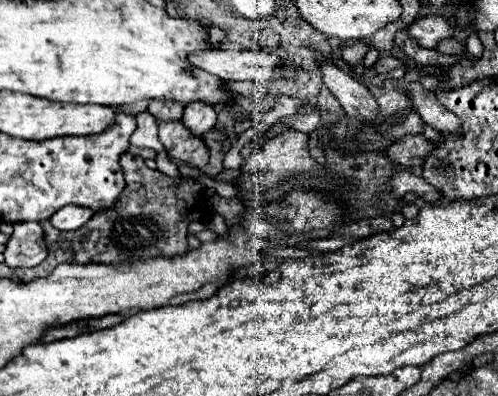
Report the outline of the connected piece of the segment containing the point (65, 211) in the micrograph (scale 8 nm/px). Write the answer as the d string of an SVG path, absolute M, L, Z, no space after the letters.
M64 206L50 216L50 222L58 230L78 230L82 224L88 222L90 216L90 210L82 210L82 206Z

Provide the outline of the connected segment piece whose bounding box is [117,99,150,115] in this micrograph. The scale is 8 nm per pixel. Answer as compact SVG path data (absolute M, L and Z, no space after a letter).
M140 100L138 102L130 103L130 104L123 104L120 105L118 112L126 112L126 114L137 115L140 112L147 110L150 100Z

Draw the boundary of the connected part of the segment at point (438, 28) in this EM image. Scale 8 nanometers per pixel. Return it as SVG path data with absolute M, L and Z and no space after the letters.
M424 16L406 26L406 34L422 48L434 48L438 40L450 36L450 24L440 16Z

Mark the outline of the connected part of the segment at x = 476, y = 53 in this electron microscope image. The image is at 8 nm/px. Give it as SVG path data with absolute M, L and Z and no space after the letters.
M472 34L468 40L466 40L466 52L472 56L472 58L480 58L482 56L482 42L478 40L476 34Z

